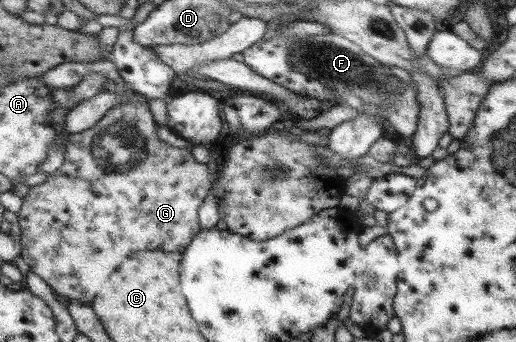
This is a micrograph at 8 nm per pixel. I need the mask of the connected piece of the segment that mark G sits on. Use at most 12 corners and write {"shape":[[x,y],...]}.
{"shape":[[113,61],[111,105],[16,213],[20,258],[90,305],[129,255],[183,253],[216,173],[155,134]]}

